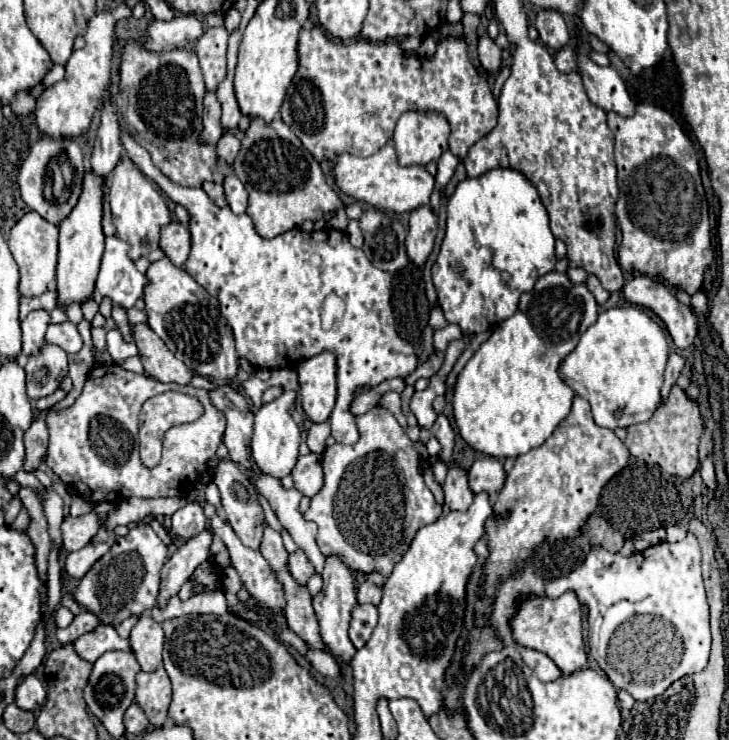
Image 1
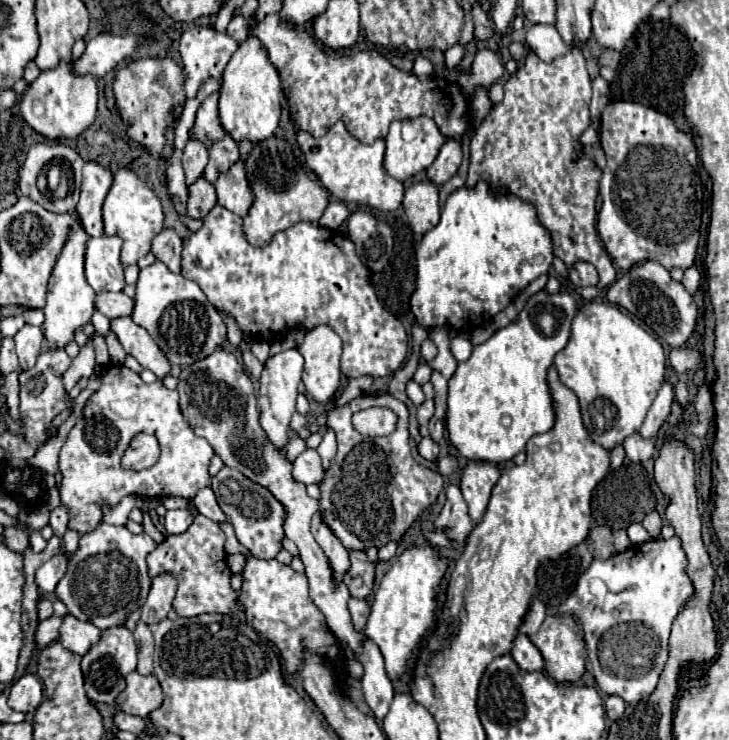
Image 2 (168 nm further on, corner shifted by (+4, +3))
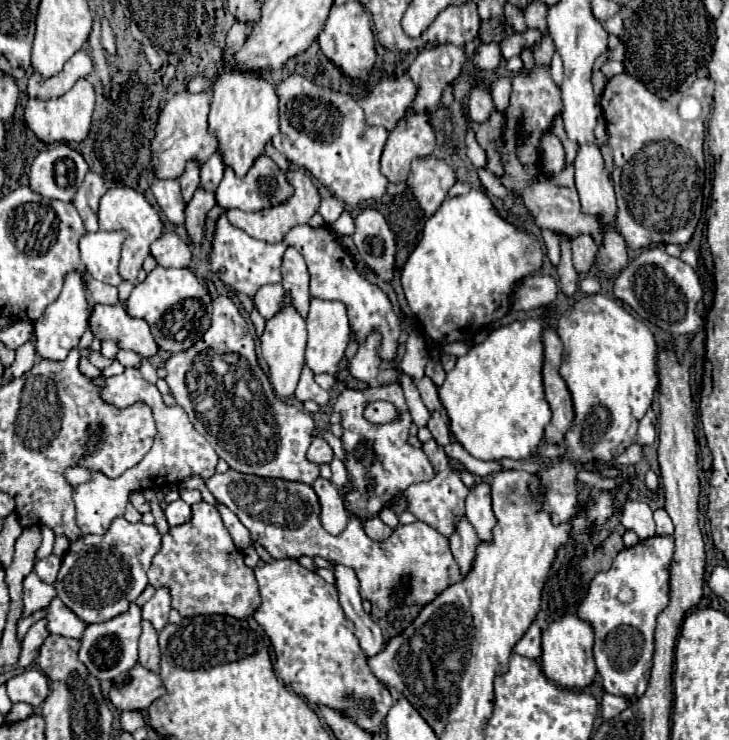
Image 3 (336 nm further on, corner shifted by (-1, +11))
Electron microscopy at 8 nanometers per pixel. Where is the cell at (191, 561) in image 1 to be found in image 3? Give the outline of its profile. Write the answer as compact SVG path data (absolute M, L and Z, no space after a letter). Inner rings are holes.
M160 586L142 608L142 618L150 620L156 630L162 630L164 624L168 624L168 614L170 614L170 592L168 588Z

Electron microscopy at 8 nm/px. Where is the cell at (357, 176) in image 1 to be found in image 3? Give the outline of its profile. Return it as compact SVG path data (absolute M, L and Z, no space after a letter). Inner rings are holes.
M290 76L276 86L280 98L280 132L272 138L272 144L282 152L292 164L306 168L320 184L324 184L336 198L354 206L366 200L380 200L388 190L388 178L380 172L380 156L386 144L388 132L384 128L372 128L364 124L364 112L356 100L348 94L334 92L316 86L304 76Z

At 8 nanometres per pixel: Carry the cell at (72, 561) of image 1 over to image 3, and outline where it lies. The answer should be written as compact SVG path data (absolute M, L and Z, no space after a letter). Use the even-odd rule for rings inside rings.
M50 554L42 560L36 560L34 564L34 572L38 574L40 580L44 580L46 584L54 584L56 582L56 576L60 572L60 564L62 564L62 558L56 556L56 554Z

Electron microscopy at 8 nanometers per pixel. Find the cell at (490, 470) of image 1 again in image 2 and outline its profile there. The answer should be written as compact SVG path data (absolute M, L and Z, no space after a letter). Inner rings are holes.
M471 462L463 470L461 478L461 494L469 506L469 516L473 524L479 524L487 502L491 498L491 490L499 478L499 468L487 462Z

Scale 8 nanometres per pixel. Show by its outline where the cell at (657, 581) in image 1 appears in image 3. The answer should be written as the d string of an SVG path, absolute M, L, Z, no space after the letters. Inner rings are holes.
M652 536L616 554L608 570L598 572L578 606L578 616L594 628L594 660L604 690L624 698L640 698L650 680L654 630L658 614L670 600L670 564L674 536Z

